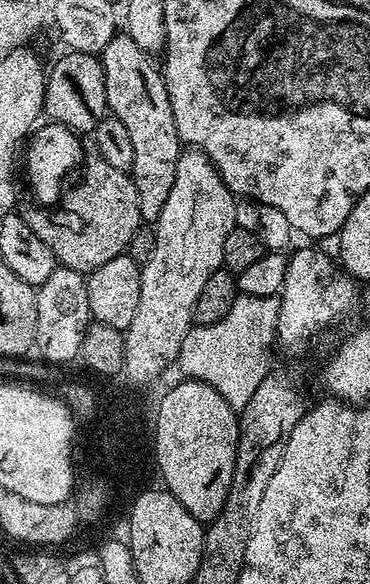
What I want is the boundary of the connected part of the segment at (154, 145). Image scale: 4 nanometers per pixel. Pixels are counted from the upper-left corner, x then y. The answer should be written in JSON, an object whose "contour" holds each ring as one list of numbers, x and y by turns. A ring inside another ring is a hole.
{"contour":[[128,35,113,37,99,56,105,76,108,112,117,117,123,127,127,127,131,143,135,146,131,176,135,191,139,191,139,211,142,215,156,215,161,212,163,203,167,203,167,195,171,195,175,167,183,148,181,136,175,127,175,115,171,111,165,78,162,70,153,66,154,58,143,52,139,43]]}

